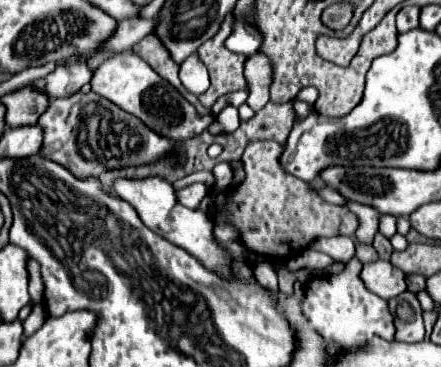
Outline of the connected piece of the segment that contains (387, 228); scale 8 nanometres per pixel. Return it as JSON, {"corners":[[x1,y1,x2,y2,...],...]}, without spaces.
{"corners":[[382,216,378,224,378,232,386,238,392,238,396,234,396,218,394,216]]}

